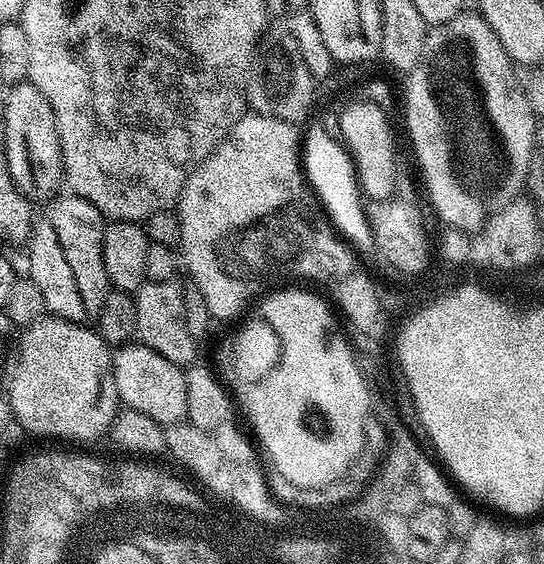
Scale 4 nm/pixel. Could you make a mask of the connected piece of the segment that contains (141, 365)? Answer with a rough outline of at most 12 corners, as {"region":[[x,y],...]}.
{"region":[[144,344],[113,354],[118,399],[166,428],[186,421],[180,366]]}

